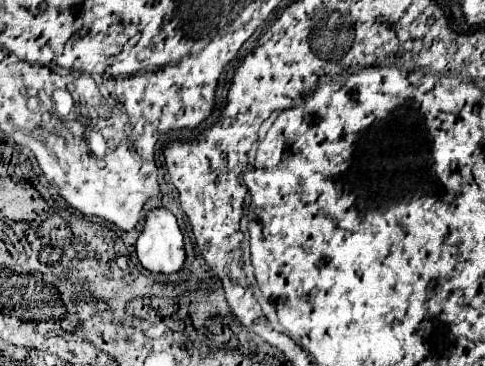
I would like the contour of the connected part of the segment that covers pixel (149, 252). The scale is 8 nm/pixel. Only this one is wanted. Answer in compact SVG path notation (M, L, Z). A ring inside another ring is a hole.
M168 209L148 213L144 231L136 243L136 253L142 267L152 273L174 275L182 271L186 259L182 231Z

